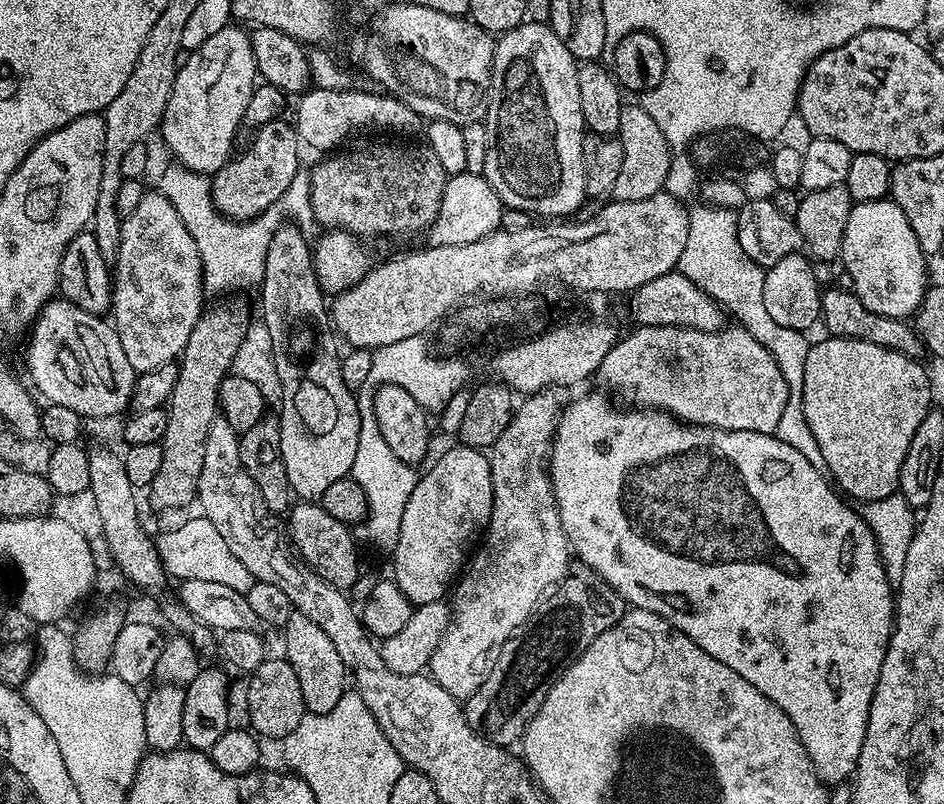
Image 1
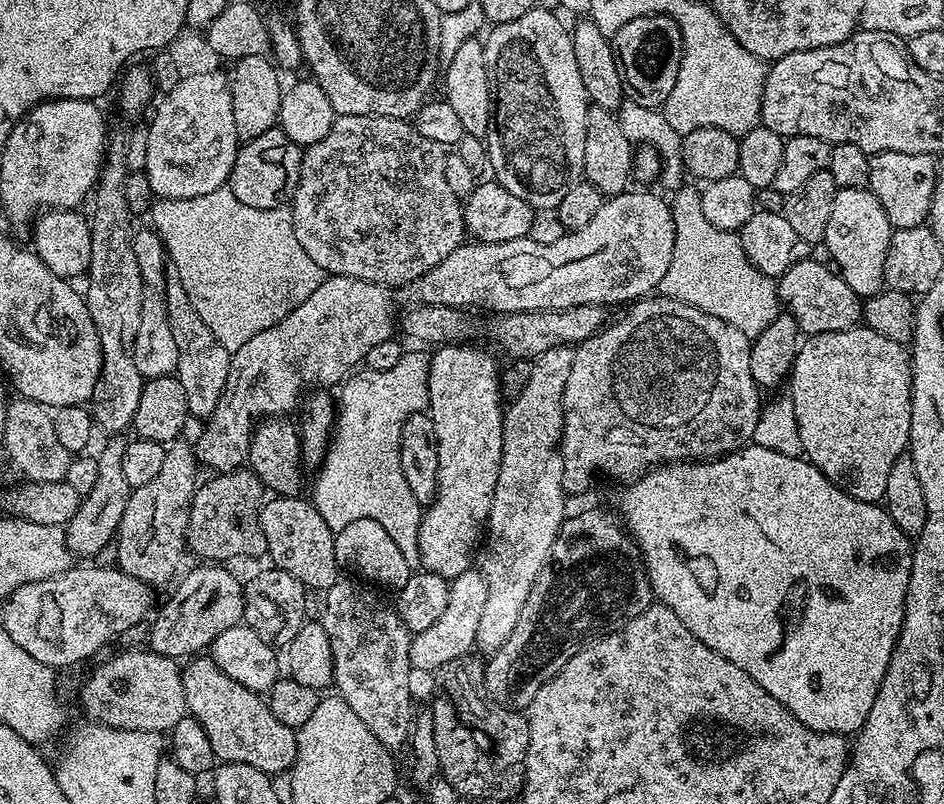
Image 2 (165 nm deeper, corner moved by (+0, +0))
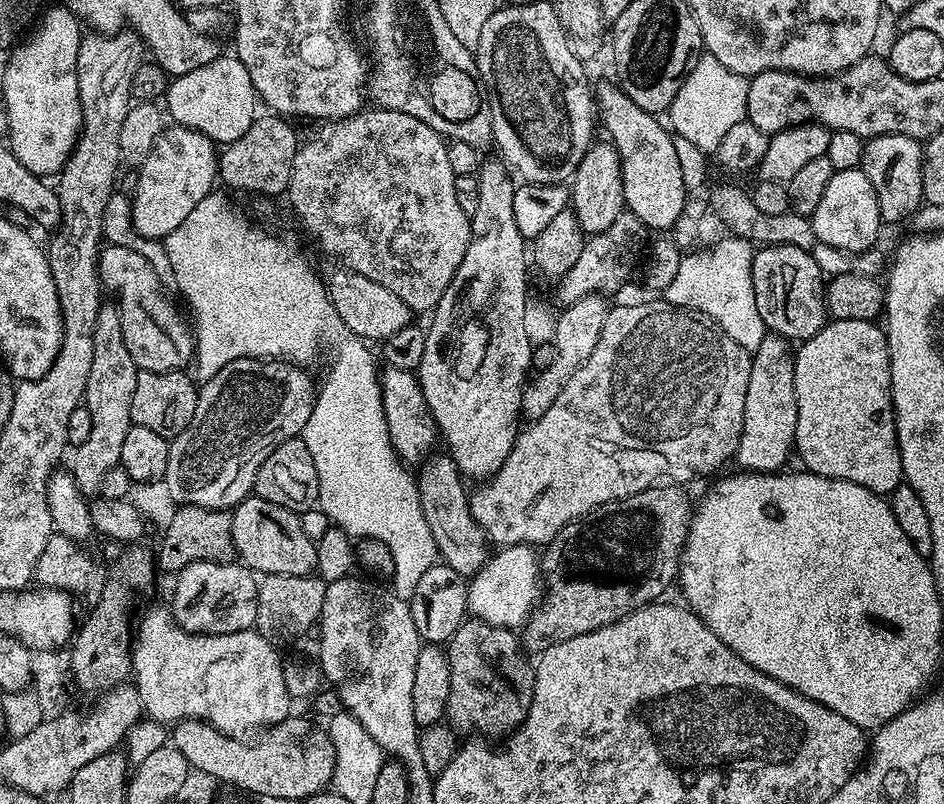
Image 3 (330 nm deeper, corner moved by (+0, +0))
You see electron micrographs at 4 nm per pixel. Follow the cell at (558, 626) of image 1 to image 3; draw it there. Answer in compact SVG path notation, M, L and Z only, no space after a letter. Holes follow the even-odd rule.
M660 484L655 488L647 488L633 496L627 496L621 500L611 500L602 506L598 506L594 510L590 510L580 519L570 522L563 528L554 539L552 539L543 549L540 556L540 570L542 573L543 596L539 601L538 607L531 616L528 617L527 624L522 628L522 643L529 653L539 654L551 644L564 642L566 638L574 638L578 634L588 634L590 630L598 630L602 626L612 624L615 620L620 620L623 616L628 616L631 612L635 612L638 608L644 608L647 604L657 603L661 599L660 596L668 587L673 587L674 581L677 579L684 543L688 537L688 523L692 520L694 511L694 500L684 493L685 489L679 484Z

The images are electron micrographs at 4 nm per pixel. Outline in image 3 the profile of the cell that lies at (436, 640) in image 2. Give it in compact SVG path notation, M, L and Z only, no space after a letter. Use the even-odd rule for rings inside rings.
M509 544L489 555L478 574L468 580L468 611L477 620L513 630L527 624L542 596L540 556L530 544Z

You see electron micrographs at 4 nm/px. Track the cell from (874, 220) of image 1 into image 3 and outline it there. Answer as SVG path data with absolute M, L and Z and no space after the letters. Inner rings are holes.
M864 169L835 172L826 186L826 194L822 194L822 202L818 202L818 210L814 210L810 219L821 245L837 248L840 252L866 251L882 229L882 221L874 186L870 186L870 178L866 178Z

